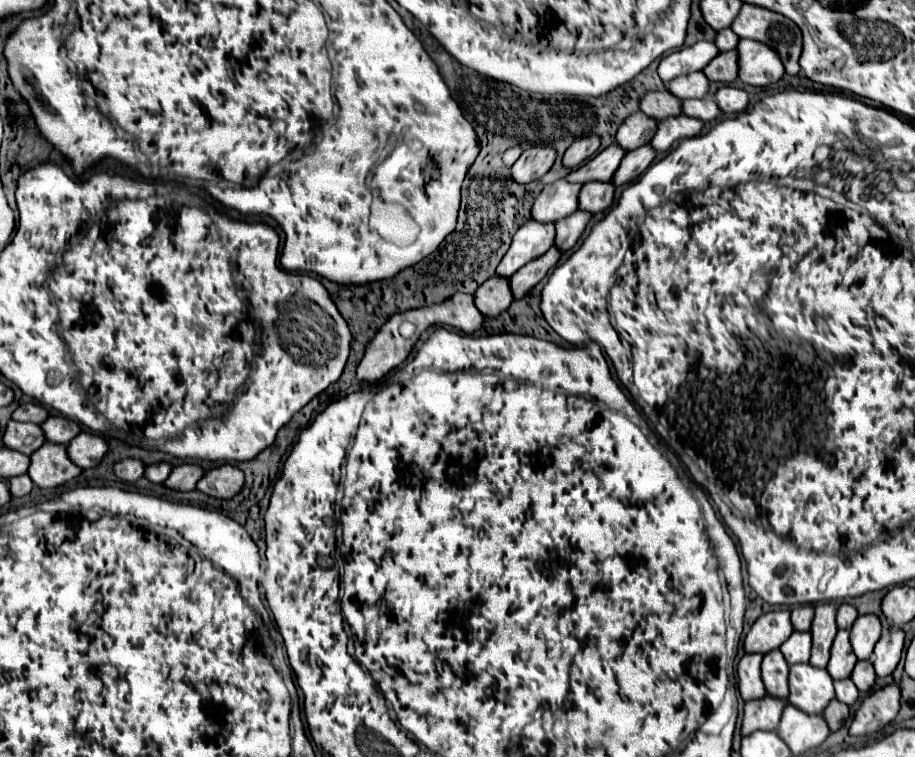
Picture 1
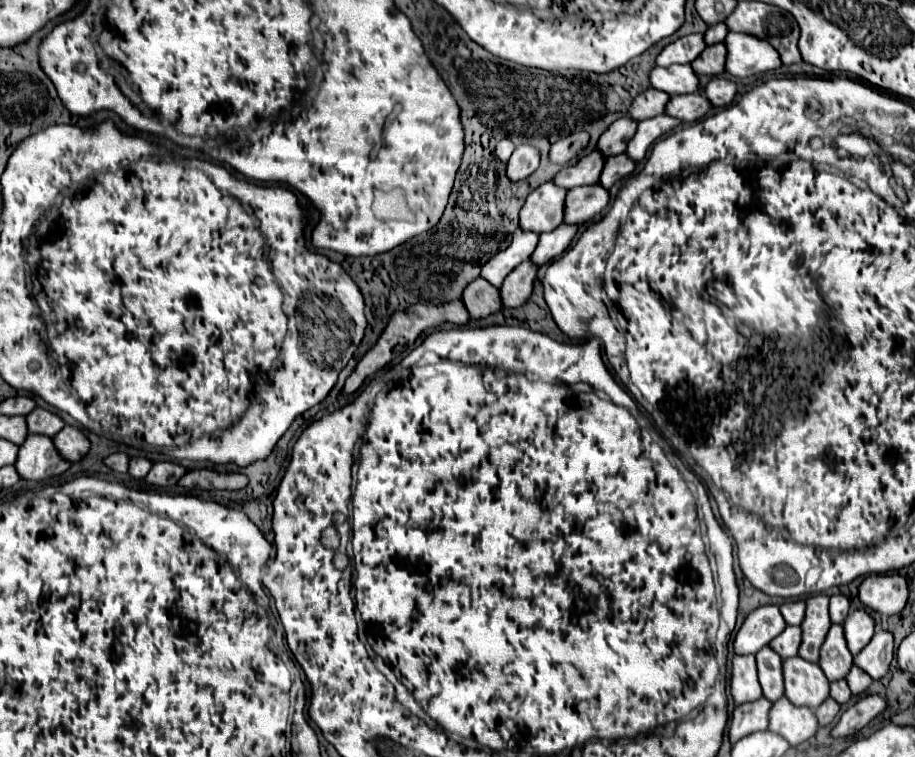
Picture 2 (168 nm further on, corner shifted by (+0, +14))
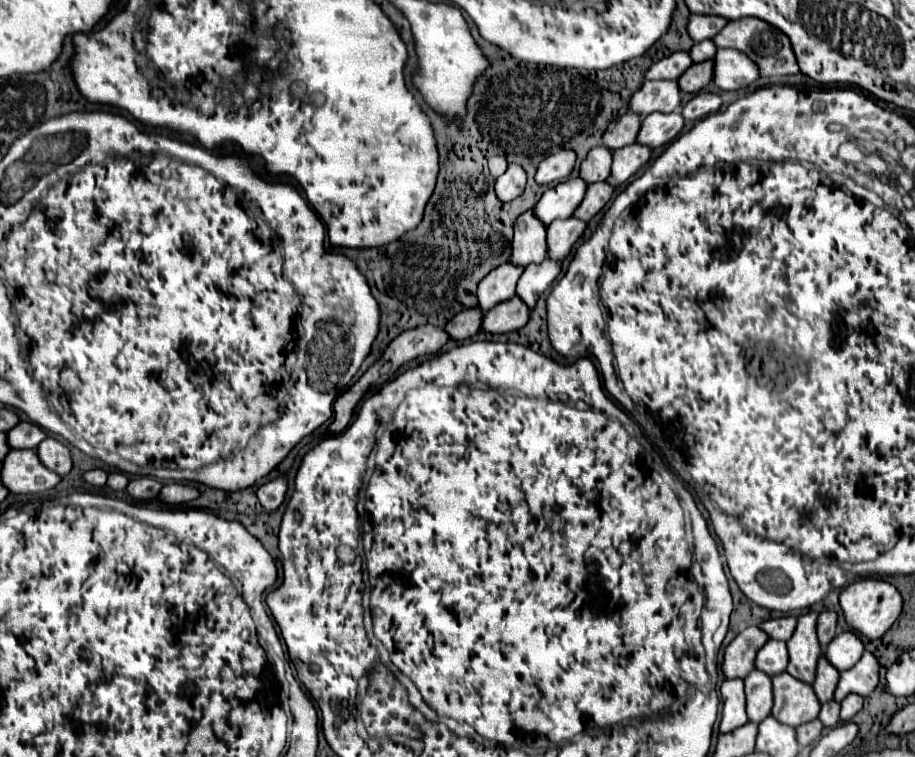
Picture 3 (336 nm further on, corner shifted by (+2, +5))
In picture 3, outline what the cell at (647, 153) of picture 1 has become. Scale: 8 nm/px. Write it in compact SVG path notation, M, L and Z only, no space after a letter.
M600 181L600 183L592 183L586 191L584 203L580 203L580 207L574 211L576 217L590 221L598 211L602 211L602 207L606 207L606 203L612 199L614 187L608 181Z

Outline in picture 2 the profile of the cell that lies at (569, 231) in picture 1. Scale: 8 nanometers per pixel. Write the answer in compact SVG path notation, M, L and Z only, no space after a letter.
M562 224L558 226L554 232L548 232L548 234L542 234L540 240L538 240L538 246L536 250L532 252L530 260L536 262L536 266L544 266L556 258L560 258L566 248L570 246L574 234L576 234L576 226L568 226L568 224Z

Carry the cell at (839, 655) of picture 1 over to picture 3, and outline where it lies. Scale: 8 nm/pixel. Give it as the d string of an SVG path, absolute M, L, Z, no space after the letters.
M822 655L818 659L818 671L816 671L816 681L812 683L814 693L818 695L820 703L830 701L834 697L834 691L838 687L838 679L840 679L840 671Z

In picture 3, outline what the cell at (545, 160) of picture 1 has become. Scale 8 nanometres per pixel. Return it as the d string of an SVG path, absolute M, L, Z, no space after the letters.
M510 163L506 173L496 179L496 195L500 201L516 199L524 191L524 187L526 187L526 171L516 163Z

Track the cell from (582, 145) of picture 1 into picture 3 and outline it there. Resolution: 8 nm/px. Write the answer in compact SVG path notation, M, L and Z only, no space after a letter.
M562 149L554 155L548 155L538 165L536 181L542 185L548 185L552 181L562 181L572 173L574 163L576 163L576 153L572 149Z

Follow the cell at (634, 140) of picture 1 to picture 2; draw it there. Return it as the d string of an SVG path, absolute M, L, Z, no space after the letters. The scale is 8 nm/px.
M628 116L626 118L620 118L618 122L614 122L598 140L596 144L596 150L602 152L604 158L610 158L610 156L618 156L618 154L624 154L626 150L626 144L628 140L634 136L636 132L636 122L630 120Z

